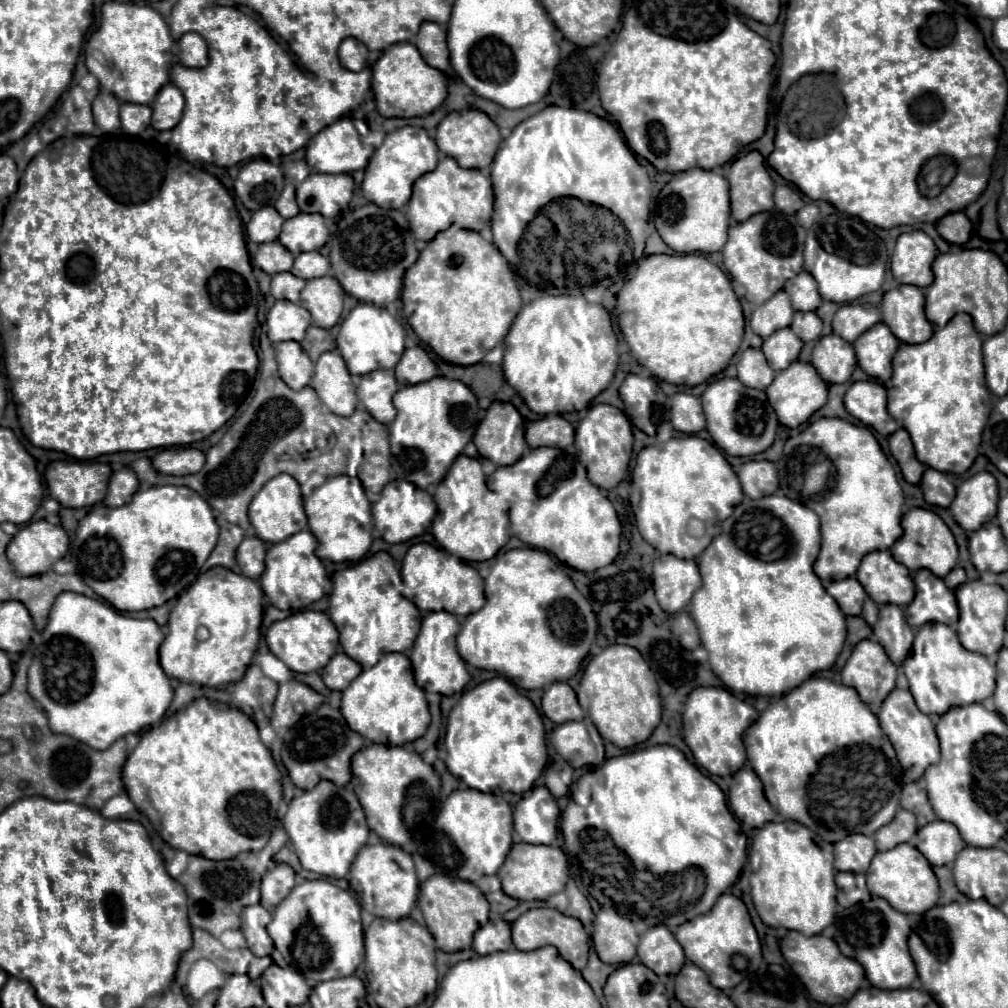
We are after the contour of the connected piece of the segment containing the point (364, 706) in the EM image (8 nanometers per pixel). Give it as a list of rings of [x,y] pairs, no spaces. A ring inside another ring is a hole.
[[[385,654],[373,668],[363,670],[359,674],[359,678],[355,678],[347,686],[347,690],[343,692],[341,714],[347,718],[347,724],[351,726],[351,730],[363,734],[363,738],[367,738],[371,742],[389,744],[389,746],[403,746],[407,742],[413,742],[413,740],[421,738],[425,734],[429,722],[431,722],[425,692],[415,684],[411,660],[405,654]]]

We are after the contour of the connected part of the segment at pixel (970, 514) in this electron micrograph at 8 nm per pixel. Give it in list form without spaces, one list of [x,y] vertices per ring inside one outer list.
[[[979,472],[957,486],[955,498],[949,508],[959,526],[967,532],[979,530],[997,514],[997,480],[989,472]]]

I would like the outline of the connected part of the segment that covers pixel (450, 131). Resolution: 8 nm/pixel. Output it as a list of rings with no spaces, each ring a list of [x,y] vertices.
[[[459,110],[459,112],[451,112],[443,118],[443,122],[437,126],[437,136],[435,136],[437,148],[451,156],[459,166],[463,168],[487,168],[493,162],[493,156],[499,148],[501,142],[501,134],[499,128],[495,126],[495,122],[481,110]]]

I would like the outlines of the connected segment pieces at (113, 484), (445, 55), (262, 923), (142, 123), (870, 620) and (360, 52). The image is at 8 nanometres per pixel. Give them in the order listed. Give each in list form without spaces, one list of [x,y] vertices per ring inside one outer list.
[[[121,468],[119,472],[113,472],[111,482],[109,482],[109,492],[107,492],[103,504],[111,506],[111,508],[123,506],[123,504],[131,502],[137,488],[139,488],[139,480],[137,480],[135,472],[131,468]]]
[[[425,22],[415,38],[415,46],[423,54],[423,60],[429,66],[435,66],[441,72],[449,72],[449,50],[447,50],[447,32],[435,22]]]
[[[255,904],[255,906],[245,906],[239,918],[241,918],[241,932],[247,938],[247,948],[255,956],[271,956],[275,946],[265,928],[267,922],[271,920],[271,912],[261,904]]]
[[[121,104],[119,116],[125,134],[139,134],[151,122],[151,108],[141,104]]]
[[[867,598],[867,602],[863,604],[863,614],[861,614],[861,618],[863,618],[869,626],[873,626],[873,624],[877,622],[877,604],[871,602],[871,598]]]
[[[345,38],[339,46],[339,60],[341,66],[345,66],[347,70],[359,72],[365,68],[365,60],[367,60],[367,46],[355,38]]]

